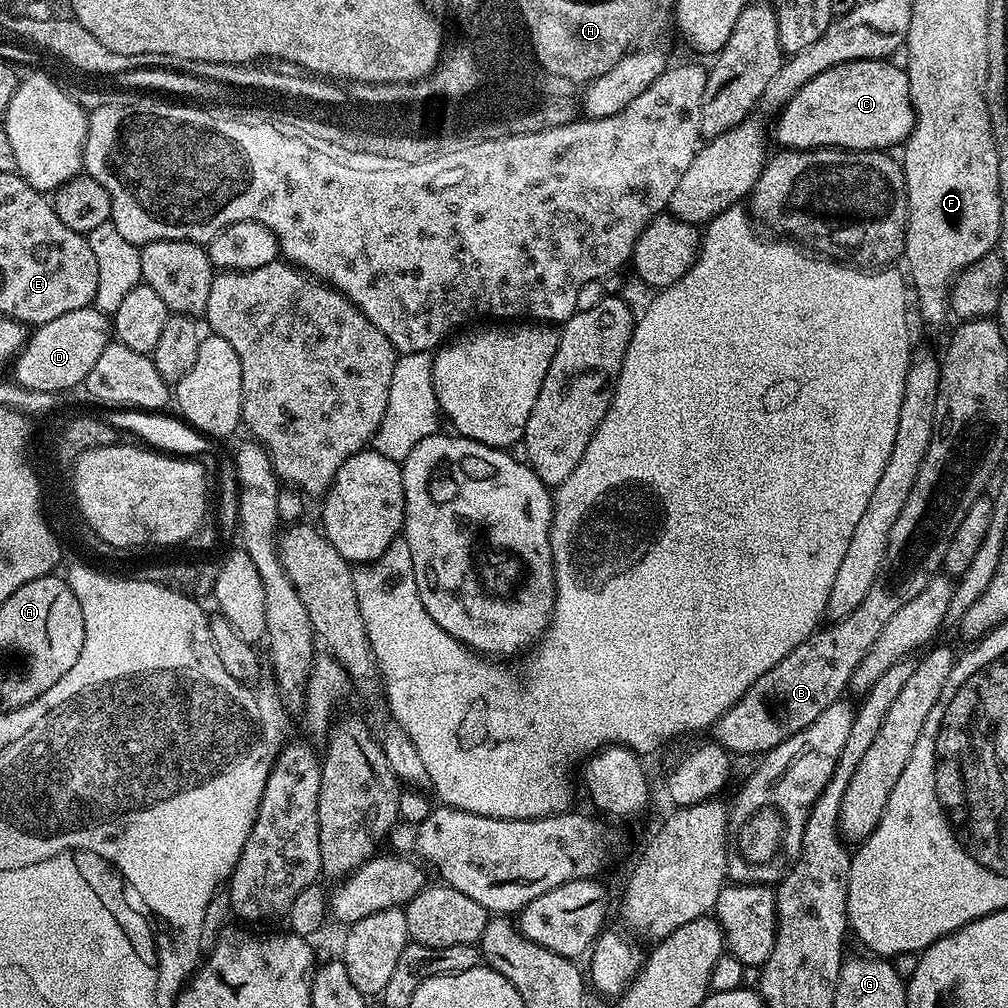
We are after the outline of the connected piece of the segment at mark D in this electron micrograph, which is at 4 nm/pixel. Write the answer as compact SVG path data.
M94 306L70 310L70 314L54 318L54 322L31 329L28 341L24 343L24 351L11 365L11 379L26 390L65 394L71 388L79 389L90 370L94 370L102 350L106 350L113 340L112 321L105 313L99 312Z

